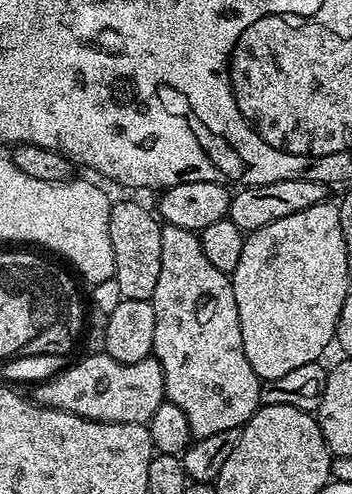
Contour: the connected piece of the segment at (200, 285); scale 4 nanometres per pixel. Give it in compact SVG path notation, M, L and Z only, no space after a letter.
M163 226L160 245L160 278L156 281L156 293L152 300L156 313L152 355L162 366L166 399L186 415L190 434L195 440L224 430L243 428L262 403L263 380L258 378L252 365L248 365L248 357L244 353L231 276L216 269L216 265L204 257L201 238L193 231Z

